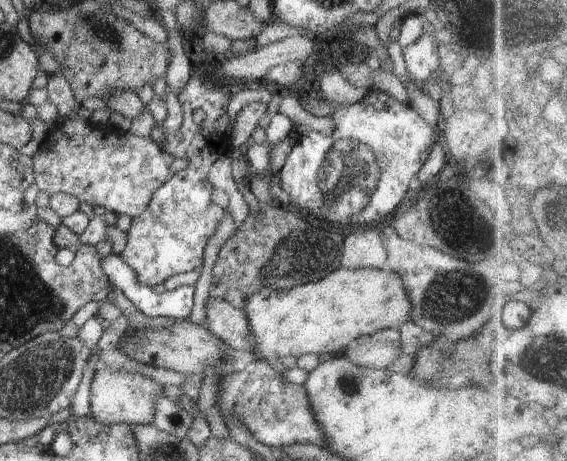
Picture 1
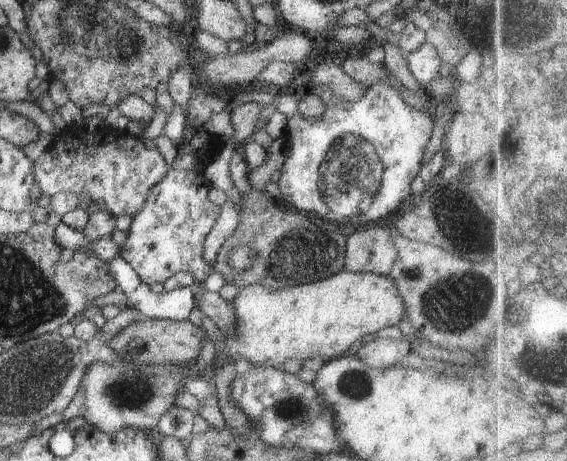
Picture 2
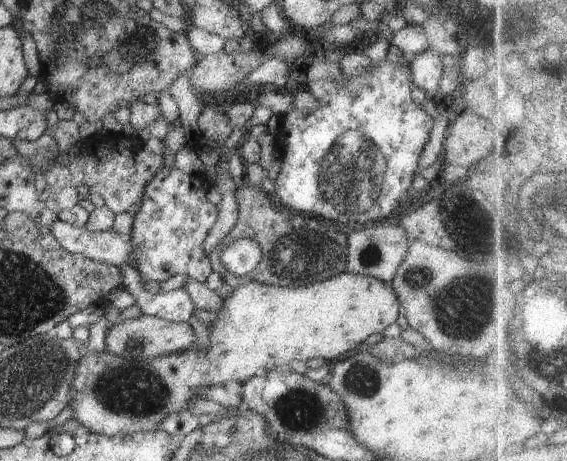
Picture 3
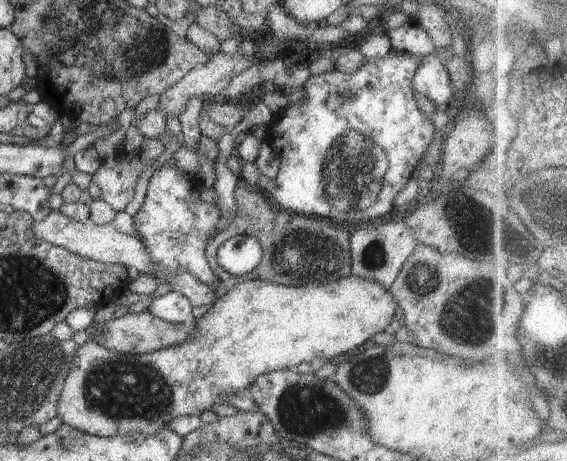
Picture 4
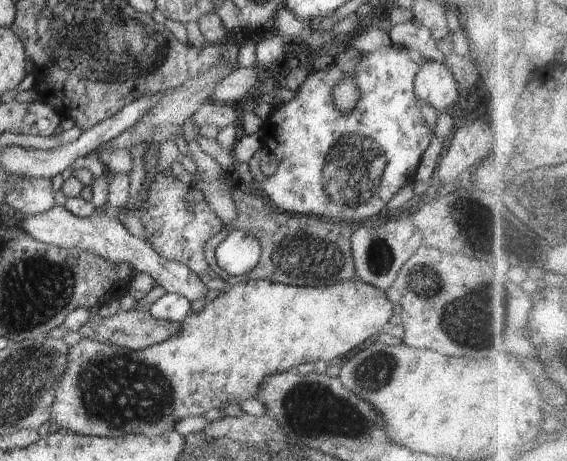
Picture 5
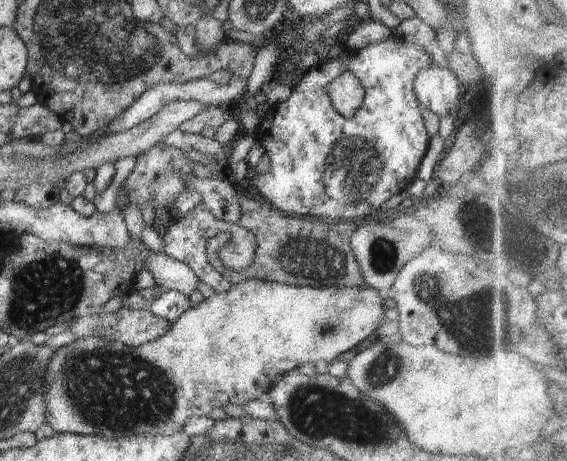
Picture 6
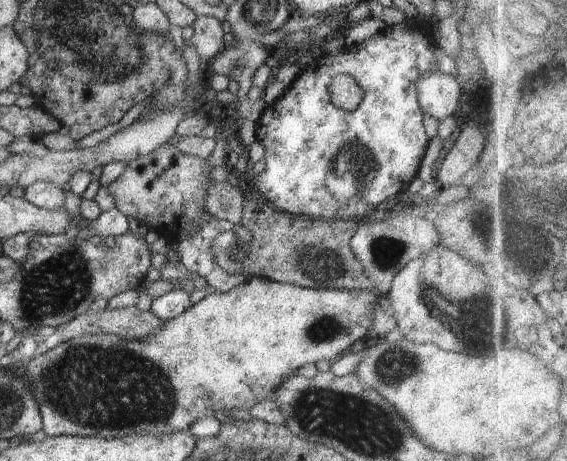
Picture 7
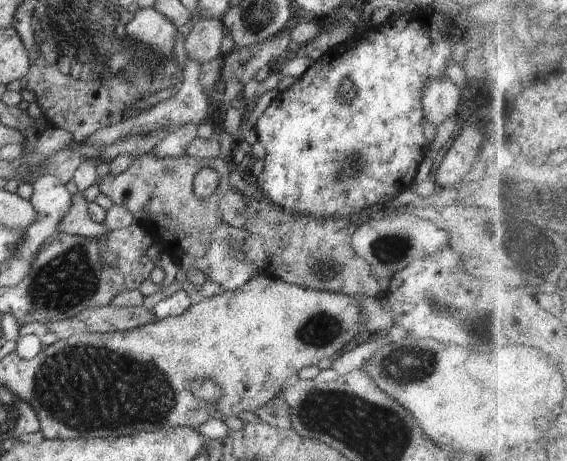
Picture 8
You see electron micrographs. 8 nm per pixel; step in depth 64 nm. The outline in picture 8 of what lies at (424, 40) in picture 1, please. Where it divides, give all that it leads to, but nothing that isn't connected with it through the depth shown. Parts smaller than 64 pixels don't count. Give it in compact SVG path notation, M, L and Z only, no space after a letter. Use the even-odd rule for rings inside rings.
M446 75L426 82L420 98L425 121L437 127L450 116L456 115L460 98L464 93Z

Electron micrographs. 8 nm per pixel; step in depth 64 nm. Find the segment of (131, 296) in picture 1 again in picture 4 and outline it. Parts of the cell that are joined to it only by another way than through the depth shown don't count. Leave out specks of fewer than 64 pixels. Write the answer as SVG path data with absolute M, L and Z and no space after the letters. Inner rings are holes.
M170 291L163 296L148 296L150 305L146 312L156 318L171 322L172 324L189 324L193 304L191 300L179 292Z

